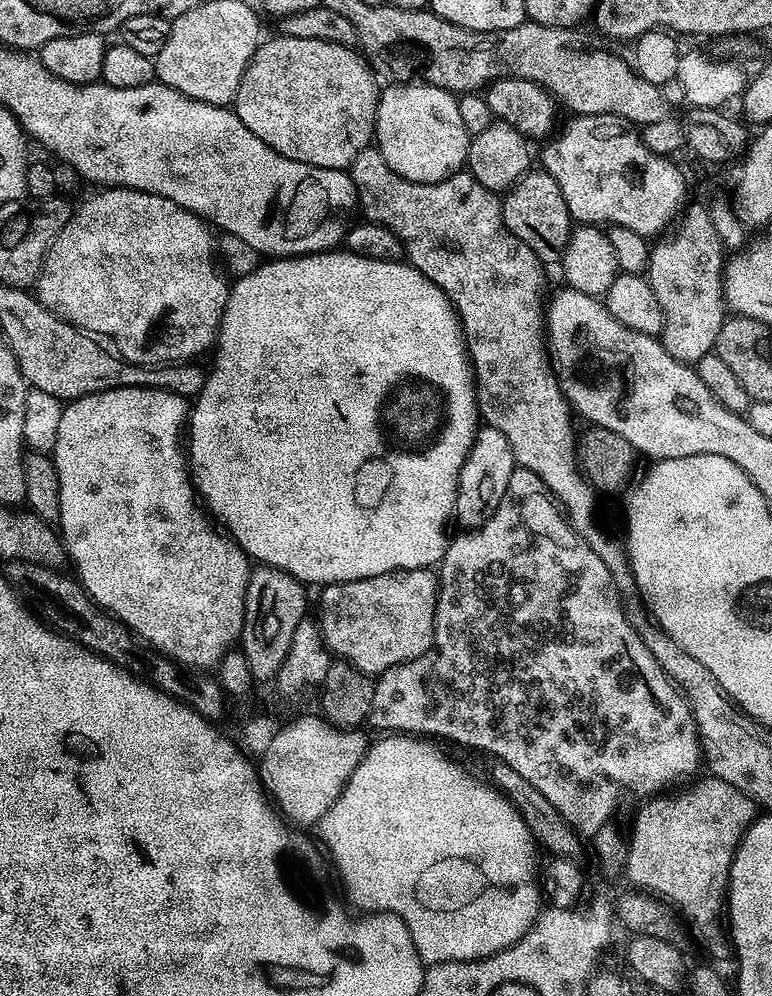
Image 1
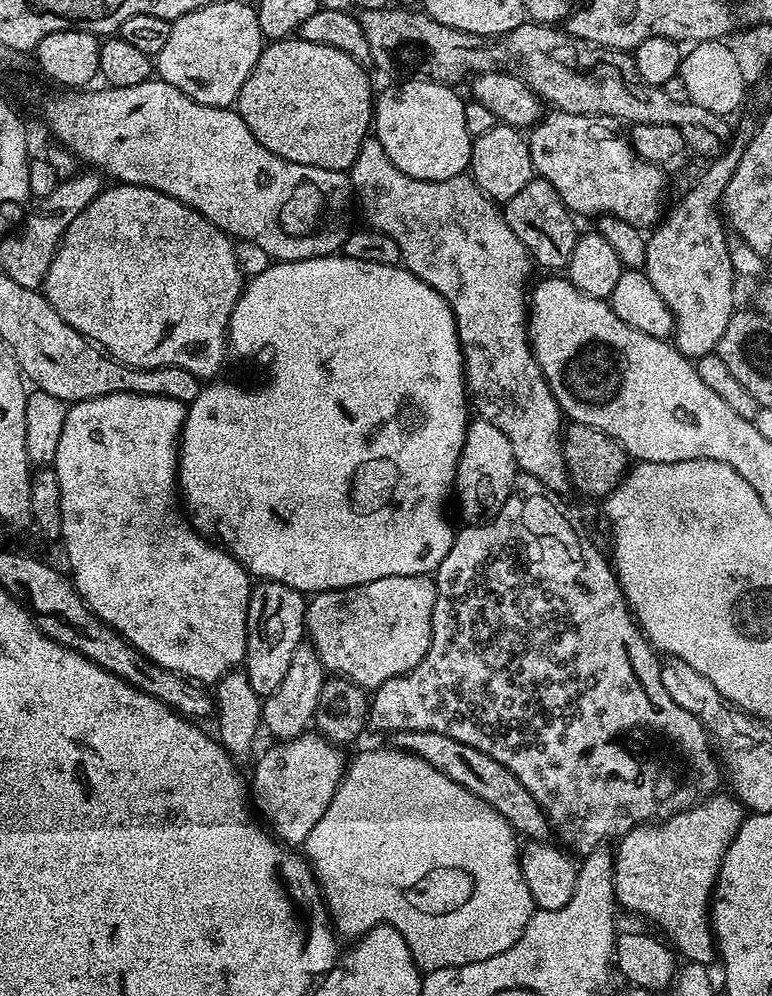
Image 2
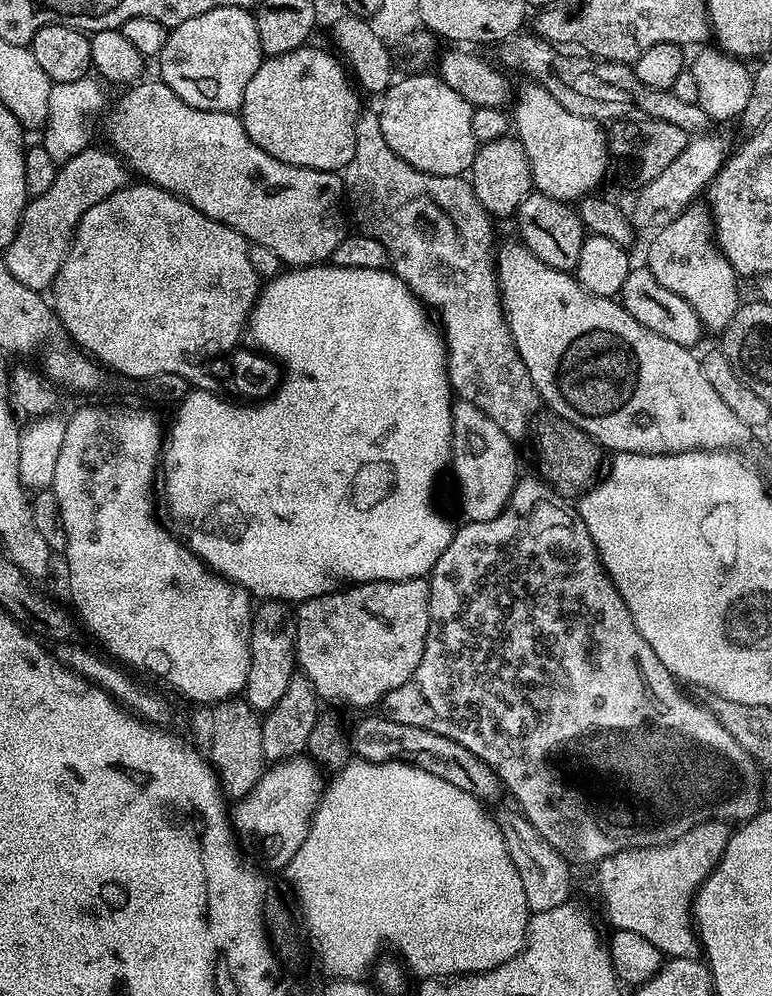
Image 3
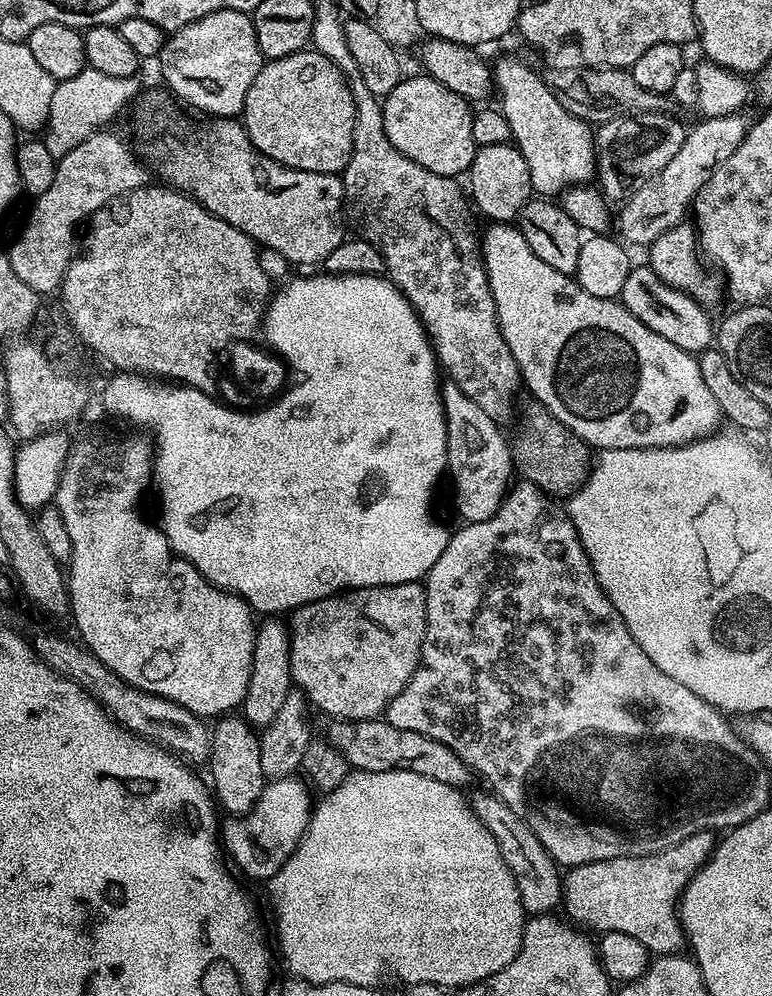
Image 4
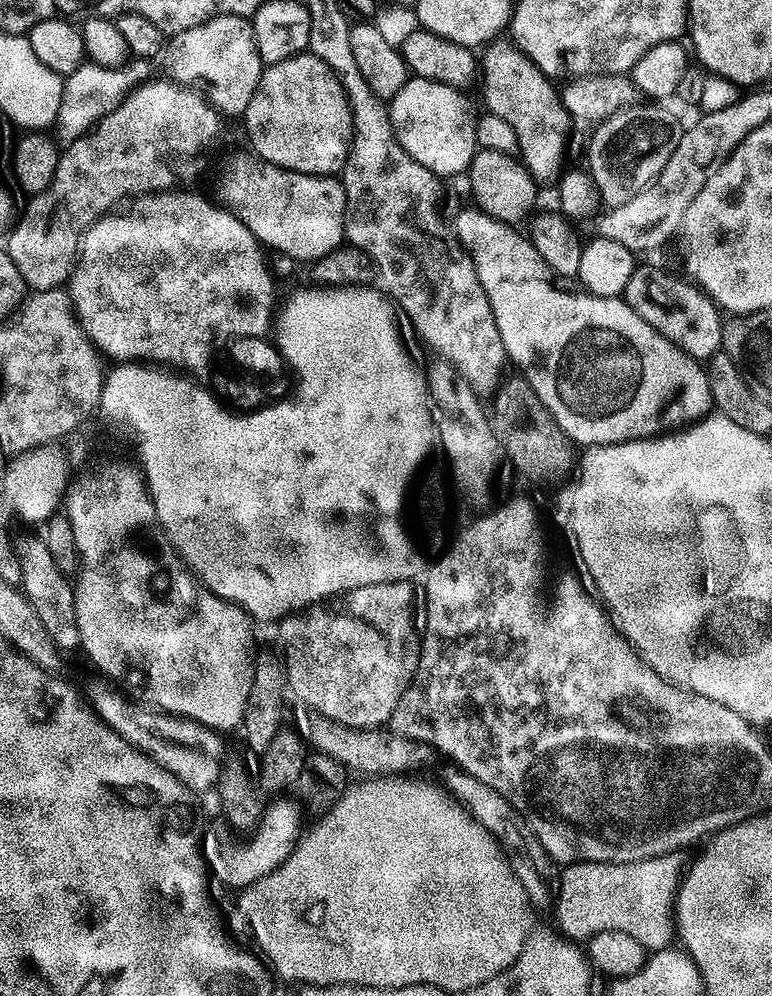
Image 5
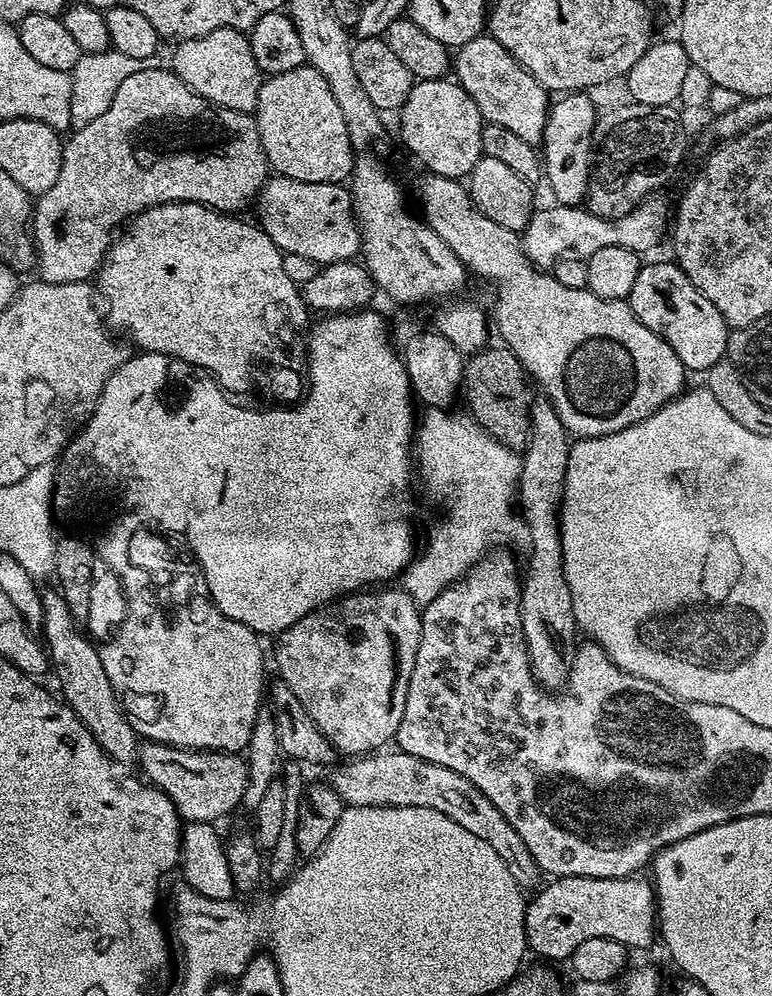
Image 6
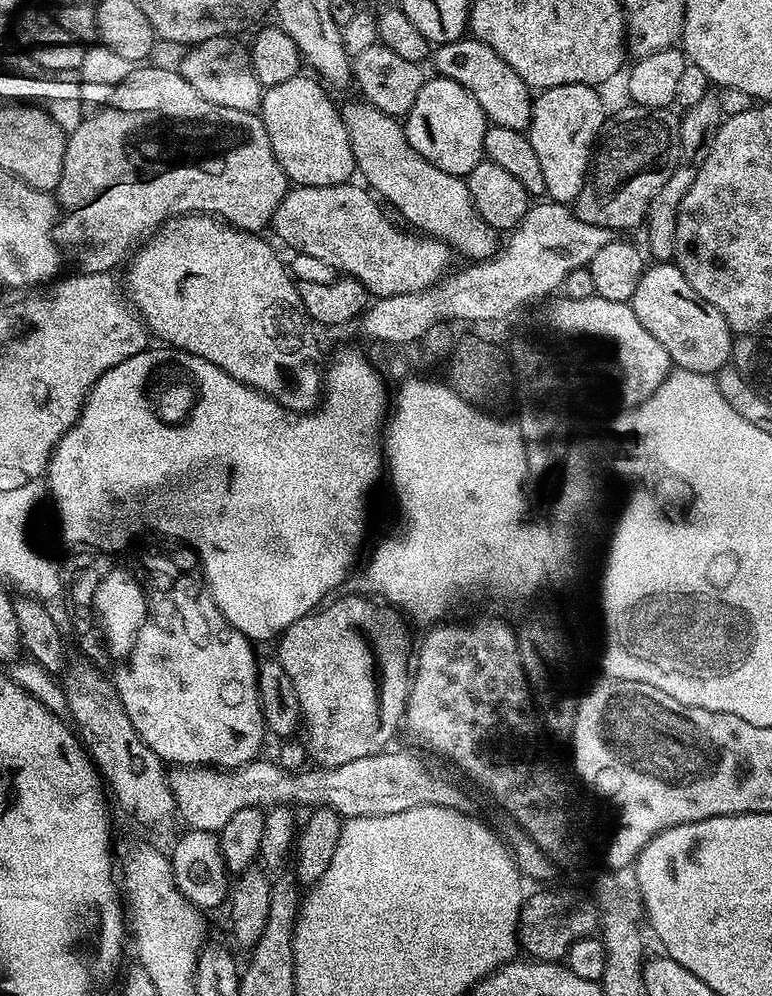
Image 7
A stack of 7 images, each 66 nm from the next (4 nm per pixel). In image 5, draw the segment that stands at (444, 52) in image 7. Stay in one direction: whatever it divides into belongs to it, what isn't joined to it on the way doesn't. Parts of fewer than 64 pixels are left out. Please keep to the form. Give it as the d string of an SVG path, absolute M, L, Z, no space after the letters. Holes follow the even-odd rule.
M497 38L487 45L480 54L480 83L482 82L482 96L486 105L485 109L503 118L514 129L514 134L518 134L519 157L522 159L528 173L533 180L543 182L543 180L555 181L561 175L562 167L560 162L564 154L564 131L570 123L568 109L565 108L561 93L557 90L551 79L545 76L530 58L513 44L512 41Z

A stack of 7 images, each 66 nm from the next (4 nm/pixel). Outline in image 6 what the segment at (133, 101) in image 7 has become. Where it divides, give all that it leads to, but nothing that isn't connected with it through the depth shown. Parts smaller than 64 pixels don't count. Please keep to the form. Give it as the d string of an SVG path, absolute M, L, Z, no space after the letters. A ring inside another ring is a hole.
M140 70L122 82L113 101L110 102L109 109L104 114L99 115L86 126L75 129L64 140L64 157L62 158L62 170L58 170L58 182L54 182L54 186L50 186L50 190L39 193L30 221L30 235L34 245L34 264L35 267L40 267L39 279L45 284L82 284L91 281L91 276L93 279L99 273L100 266L106 259L110 247L110 237L113 235L111 232L116 227L119 229L129 218L148 208L153 208L156 204L173 204L187 200L195 204L207 204L208 207L215 208L218 212L240 214L251 200L253 203L259 197L260 189L268 183L269 179L268 159L262 150L262 138L258 138L255 115L247 112L235 112L229 108L217 108L208 100L202 99L194 89L184 85L171 70Z

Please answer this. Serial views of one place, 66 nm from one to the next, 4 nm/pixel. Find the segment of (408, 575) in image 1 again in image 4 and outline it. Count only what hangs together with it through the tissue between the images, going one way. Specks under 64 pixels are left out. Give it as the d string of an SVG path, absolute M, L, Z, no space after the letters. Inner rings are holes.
M413 582L410 584L387 584L377 588L357 588L345 591L335 596L324 596L295 609L290 616L288 629L288 653L292 667L292 683L306 697L307 703L316 708L321 708L328 718L337 720L374 720L387 709L388 704L410 682L410 678L420 665L420 651L424 641L424 584Z

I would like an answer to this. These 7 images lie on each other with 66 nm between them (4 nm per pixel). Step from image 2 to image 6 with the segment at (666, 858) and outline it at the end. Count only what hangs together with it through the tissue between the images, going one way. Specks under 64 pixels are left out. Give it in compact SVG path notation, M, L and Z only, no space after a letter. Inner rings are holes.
M635 875L618 878L557 876L527 901L524 933L528 948L548 960L567 961L588 938L616 939L629 949L648 948L658 936L658 897L653 885Z

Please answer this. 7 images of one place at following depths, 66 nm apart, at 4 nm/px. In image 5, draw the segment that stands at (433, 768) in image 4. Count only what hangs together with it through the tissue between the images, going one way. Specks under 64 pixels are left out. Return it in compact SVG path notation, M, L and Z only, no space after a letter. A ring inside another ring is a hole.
M299 702L293 703L290 708L290 724L297 736L313 753L328 756L334 762L338 762L349 773L365 772L365 777L380 778L387 774L406 774L414 768L424 764L430 755L427 744L417 740L410 740L405 736L399 736L394 730L357 730L346 728L318 714L310 706Z

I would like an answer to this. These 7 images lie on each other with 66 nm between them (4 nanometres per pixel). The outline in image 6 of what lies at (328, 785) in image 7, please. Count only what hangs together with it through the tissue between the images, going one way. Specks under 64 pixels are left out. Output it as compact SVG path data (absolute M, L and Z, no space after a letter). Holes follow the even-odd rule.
M150 740L139 745L138 764L144 767L143 775L168 794L176 811L188 822L209 822L241 807L250 783L247 763L231 752L178 748ZM399 750L381 751L379 754L364 754L359 758L349 759L336 773L330 777L332 789L344 799L345 805L374 806L375 808L433 808L446 814L458 826L470 830L470 834L481 836L486 843L494 846L494 850L508 864L508 869L516 875L521 885L529 886L538 877L537 866L530 850L522 842L522 838L510 826L510 822L462 774L450 770L441 764L411 756Z

